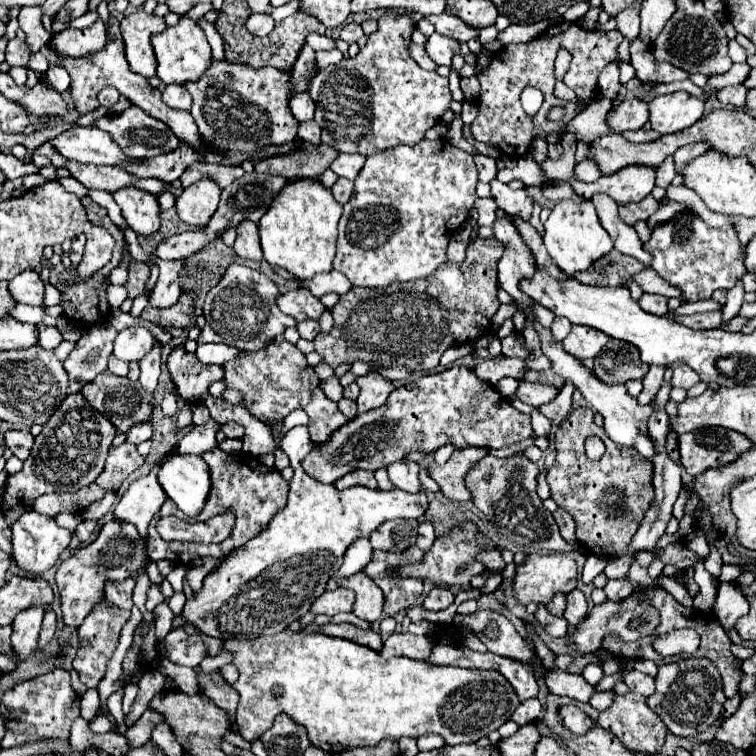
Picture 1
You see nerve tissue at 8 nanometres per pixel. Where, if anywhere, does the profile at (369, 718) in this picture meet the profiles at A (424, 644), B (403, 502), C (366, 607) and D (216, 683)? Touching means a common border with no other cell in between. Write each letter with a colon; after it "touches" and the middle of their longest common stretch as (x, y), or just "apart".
A: touches (401, 656)
B: touches (257, 636)
C: apart
D: touches (236, 708)

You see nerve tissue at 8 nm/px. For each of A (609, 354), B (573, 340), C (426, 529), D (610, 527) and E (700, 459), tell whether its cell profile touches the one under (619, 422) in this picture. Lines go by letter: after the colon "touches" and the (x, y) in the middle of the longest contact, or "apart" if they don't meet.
A: touches (603, 382)
B: touches (569, 353)
C: apart
D: touches (623, 447)
E: apart

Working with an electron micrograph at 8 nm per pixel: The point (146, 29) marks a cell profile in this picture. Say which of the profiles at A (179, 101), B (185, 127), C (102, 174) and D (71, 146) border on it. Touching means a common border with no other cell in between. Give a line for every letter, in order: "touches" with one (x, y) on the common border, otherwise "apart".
A: apart
B: touches (125, 55)
C: apart
D: apart

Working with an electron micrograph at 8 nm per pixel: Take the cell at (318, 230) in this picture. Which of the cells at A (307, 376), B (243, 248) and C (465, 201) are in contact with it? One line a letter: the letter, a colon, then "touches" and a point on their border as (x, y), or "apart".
A: apart
B: touches (259, 241)
C: touches (336, 237)

